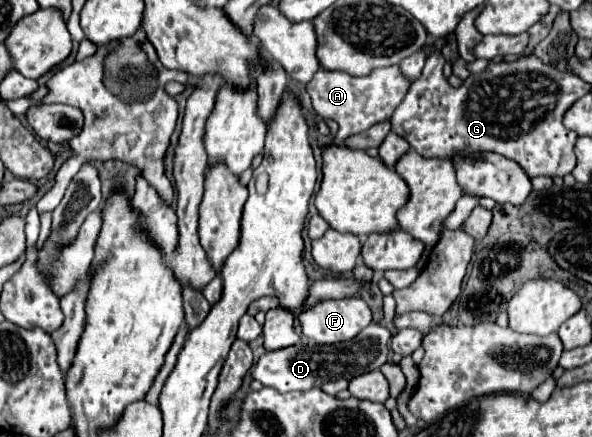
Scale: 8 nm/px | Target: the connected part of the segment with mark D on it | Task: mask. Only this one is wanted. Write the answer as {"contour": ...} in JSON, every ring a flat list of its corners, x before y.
{"contour":[[370,324,354,340,350,340,346,344,322,346,322,344,314,344,314,342,298,342,290,348,266,352,256,362,256,366,252,370,252,378,262,382,264,386,278,390,280,394,294,392,294,390,320,388,324,382,340,380,340,378,352,380,364,372,380,368,388,360,388,342,390,342,390,332,388,332,388,328,384,328,380,324]]}

